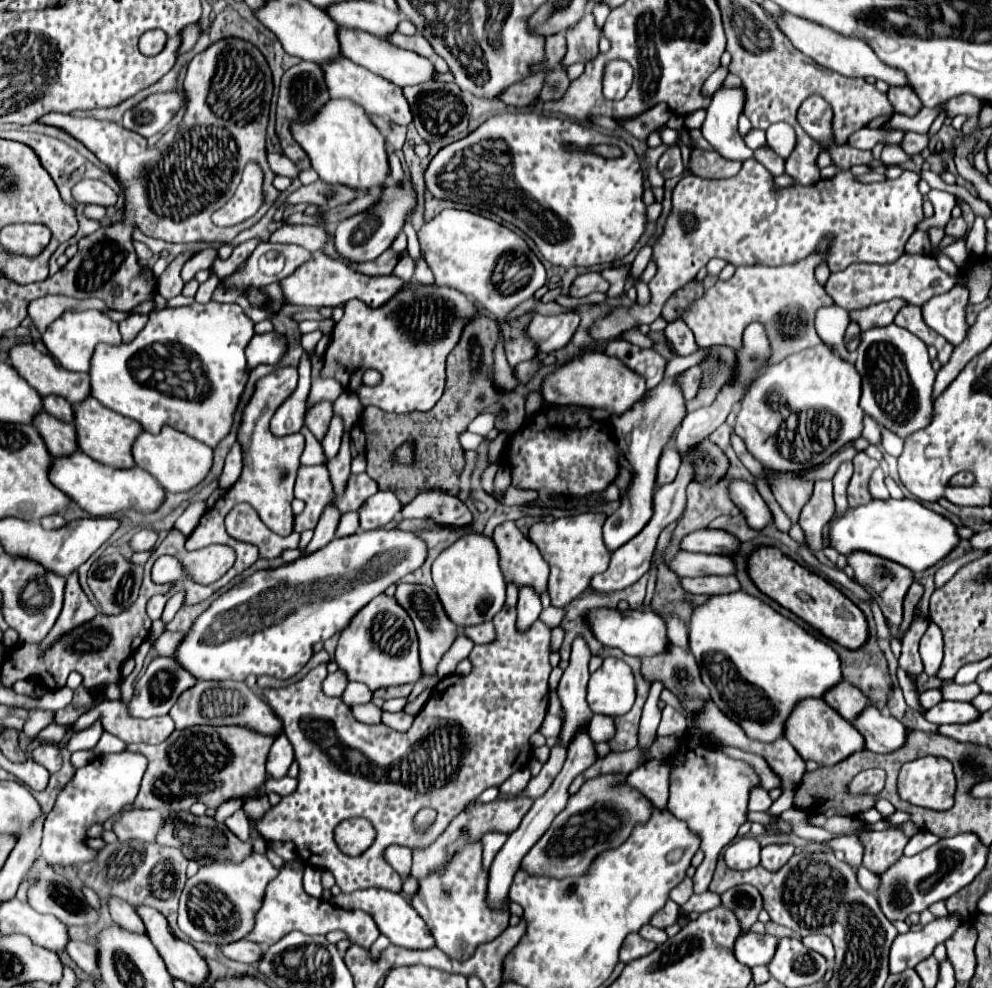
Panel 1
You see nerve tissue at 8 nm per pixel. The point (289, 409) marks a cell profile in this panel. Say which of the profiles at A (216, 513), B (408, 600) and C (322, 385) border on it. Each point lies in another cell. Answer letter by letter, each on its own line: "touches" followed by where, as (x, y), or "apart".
A: touches (279, 406)
B: apart
C: touches (308, 397)

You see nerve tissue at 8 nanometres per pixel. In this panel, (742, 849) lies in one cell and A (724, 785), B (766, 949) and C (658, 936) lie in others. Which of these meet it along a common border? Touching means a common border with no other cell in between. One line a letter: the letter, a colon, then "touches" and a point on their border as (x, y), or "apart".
A: touches (727, 845)
B: apart
C: apart

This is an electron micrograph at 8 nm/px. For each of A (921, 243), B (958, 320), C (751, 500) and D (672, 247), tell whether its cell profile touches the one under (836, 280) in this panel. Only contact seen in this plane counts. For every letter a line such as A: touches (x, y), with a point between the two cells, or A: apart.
A: touches (917, 253)
B: touches (945, 292)
C: apart
D: touches (868, 263)

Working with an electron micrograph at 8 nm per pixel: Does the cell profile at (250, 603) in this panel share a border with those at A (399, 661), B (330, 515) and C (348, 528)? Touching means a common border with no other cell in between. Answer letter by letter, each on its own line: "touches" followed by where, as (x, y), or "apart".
A: touches (358, 611)
B: touches (319, 549)
C: touches (347, 535)

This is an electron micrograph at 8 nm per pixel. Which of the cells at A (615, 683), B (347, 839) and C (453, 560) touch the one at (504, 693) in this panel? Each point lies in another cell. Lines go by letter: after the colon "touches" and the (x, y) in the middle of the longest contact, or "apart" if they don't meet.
A: apart
B: touches (368, 845)
C: touches (498, 613)

